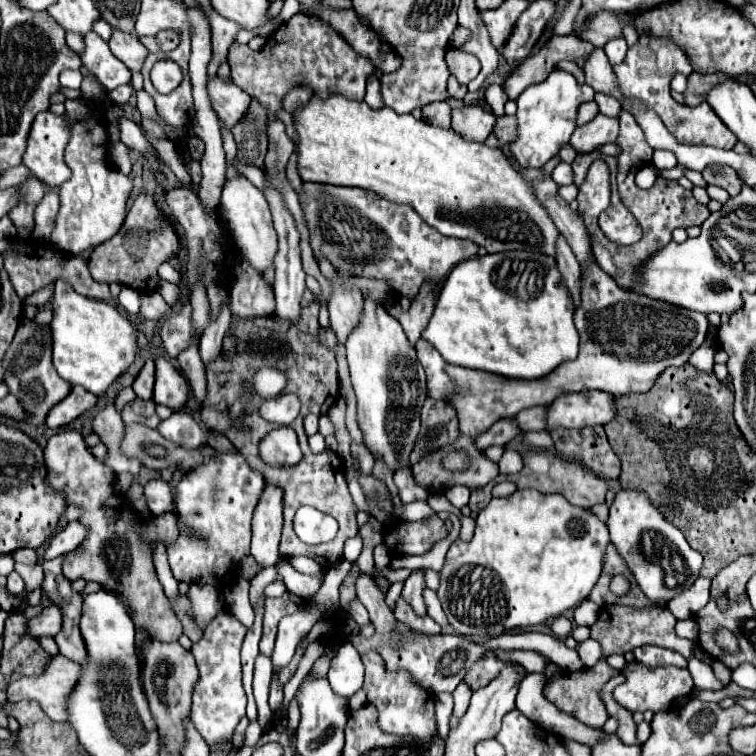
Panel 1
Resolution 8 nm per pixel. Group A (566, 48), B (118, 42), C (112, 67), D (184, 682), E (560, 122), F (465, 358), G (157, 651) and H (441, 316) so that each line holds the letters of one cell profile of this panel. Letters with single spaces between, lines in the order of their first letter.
A
B
C
D G
E
F H

